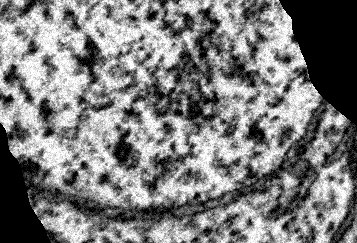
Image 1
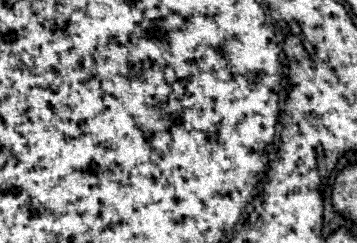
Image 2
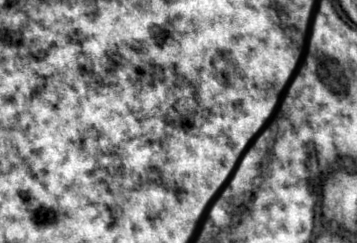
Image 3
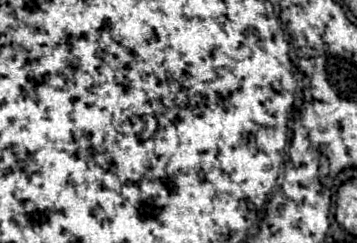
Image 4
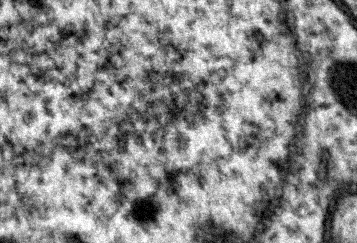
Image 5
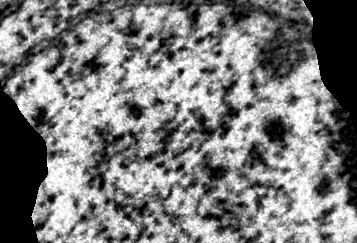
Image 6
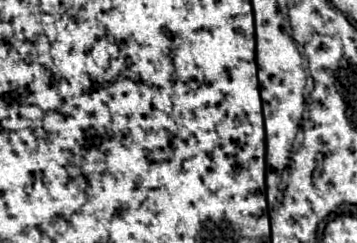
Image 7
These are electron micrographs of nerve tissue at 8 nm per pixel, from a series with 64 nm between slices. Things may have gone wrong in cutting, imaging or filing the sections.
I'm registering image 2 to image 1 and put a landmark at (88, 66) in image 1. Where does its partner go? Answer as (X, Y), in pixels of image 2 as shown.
(96, 170)

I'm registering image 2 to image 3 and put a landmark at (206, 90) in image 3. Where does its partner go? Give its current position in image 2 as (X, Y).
(196, 85)

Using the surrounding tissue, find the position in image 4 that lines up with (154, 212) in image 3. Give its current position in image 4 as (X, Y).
(144, 206)

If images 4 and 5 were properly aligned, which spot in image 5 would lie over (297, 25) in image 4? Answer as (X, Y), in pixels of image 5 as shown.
(301, 29)

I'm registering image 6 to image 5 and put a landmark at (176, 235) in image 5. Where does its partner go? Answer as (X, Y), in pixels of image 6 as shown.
(289, 93)

